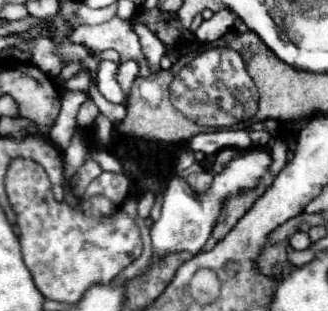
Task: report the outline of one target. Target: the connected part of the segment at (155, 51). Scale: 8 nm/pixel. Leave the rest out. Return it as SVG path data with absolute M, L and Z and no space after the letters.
M131 21L135 33L139 35L141 39L141 49L143 49L143 55L147 59L147 65L151 73L157 73L160 69L160 59L167 53L167 47L163 44L141 21Z

